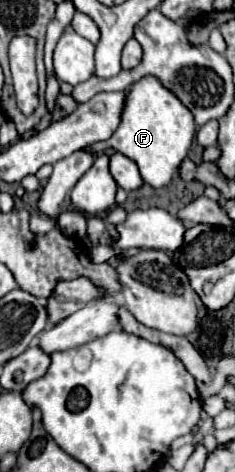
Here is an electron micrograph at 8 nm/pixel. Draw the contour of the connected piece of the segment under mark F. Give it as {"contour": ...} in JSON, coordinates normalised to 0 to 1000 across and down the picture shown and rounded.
{"contour":[[[609,161],[609,169],[583,169],[540,191],[515,263],[481,280],[481,288],[447,301],[370,309],[362,318],[387,326],[434,322],[451,314],[515,322],[523,331],[583,343],[609,381],[634,394],[685,398],[728,386],[770,339],[796,331],[830,292],[830,275],[838,275],[838,263],[813,237],[770,220],[770,212],[728,191],[694,186],[694,178],[660,169],[660,161]]]}

